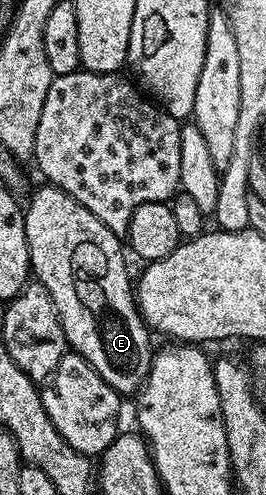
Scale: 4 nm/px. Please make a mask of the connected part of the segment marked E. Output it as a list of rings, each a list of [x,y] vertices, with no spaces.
[[[48,183],[42,186],[42,189],[34,191],[29,205],[27,201],[23,209],[32,276],[43,287],[47,287],[47,295],[51,295],[51,303],[63,327],[66,346],[87,359],[87,363],[91,363],[91,367],[95,367],[95,371],[103,375],[105,382],[116,393],[136,394],[149,374],[155,346],[149,342],[151,330],[137,309],[135,285],[131,277],[129,281],[122,238],[99,223],[99,219],[95,219],[95,215],[91,215],[91,211],[87,211],[83,203],[71,199],[67,191]]]

